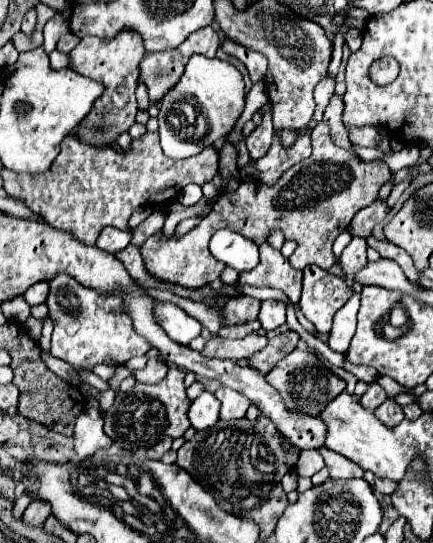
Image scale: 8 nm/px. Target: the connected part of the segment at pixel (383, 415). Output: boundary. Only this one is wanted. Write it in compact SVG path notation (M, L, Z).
M387 399L379 409L375 409L375 417L381 423L385 423L387 427L393 427L393 425L403 421L403 411L401 411L401 407L393 399Z

